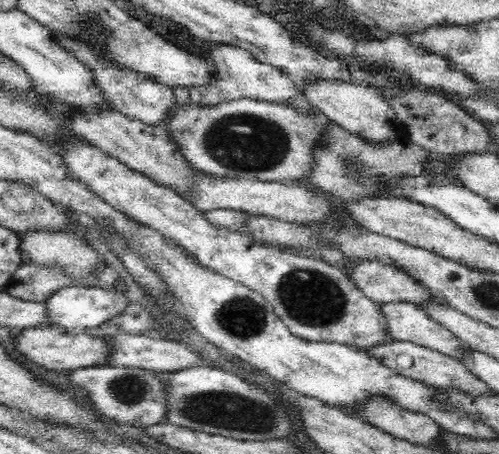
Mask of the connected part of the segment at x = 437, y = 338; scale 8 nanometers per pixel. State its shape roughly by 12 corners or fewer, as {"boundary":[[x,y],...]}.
{"boundary":[[408,302],[382,303],[389,334],[458,361],[473,349]]}

